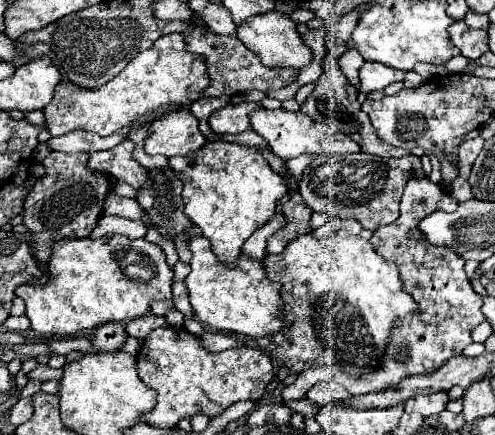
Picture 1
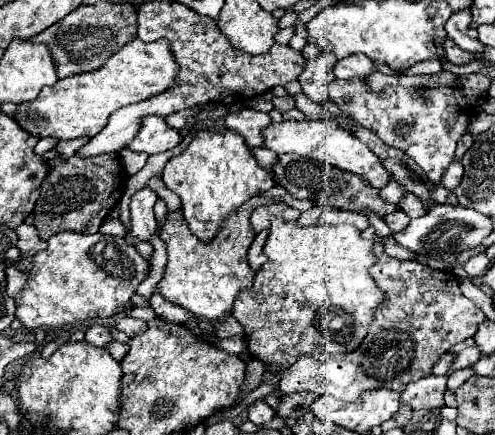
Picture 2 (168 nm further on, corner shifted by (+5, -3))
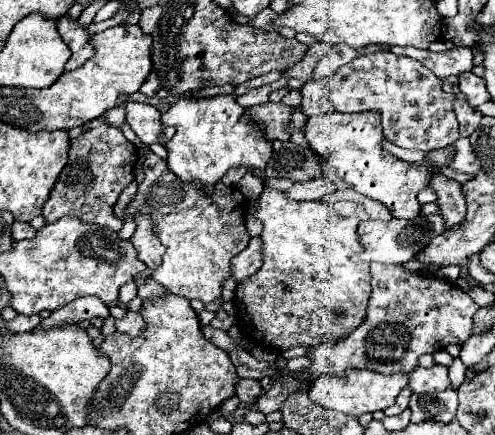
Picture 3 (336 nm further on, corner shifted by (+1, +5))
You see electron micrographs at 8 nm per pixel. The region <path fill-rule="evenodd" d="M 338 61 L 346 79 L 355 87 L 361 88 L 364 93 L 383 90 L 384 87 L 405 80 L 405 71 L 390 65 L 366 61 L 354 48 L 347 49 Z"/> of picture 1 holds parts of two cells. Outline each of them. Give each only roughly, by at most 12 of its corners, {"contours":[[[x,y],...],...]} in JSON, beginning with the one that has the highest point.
{"contours":[[[347,49],[338,59],[346,79],[361,88],[359,69],[365,63],[362,54]],[[365,61],[359,69],[364,93],[404,81],[405,71]]]}

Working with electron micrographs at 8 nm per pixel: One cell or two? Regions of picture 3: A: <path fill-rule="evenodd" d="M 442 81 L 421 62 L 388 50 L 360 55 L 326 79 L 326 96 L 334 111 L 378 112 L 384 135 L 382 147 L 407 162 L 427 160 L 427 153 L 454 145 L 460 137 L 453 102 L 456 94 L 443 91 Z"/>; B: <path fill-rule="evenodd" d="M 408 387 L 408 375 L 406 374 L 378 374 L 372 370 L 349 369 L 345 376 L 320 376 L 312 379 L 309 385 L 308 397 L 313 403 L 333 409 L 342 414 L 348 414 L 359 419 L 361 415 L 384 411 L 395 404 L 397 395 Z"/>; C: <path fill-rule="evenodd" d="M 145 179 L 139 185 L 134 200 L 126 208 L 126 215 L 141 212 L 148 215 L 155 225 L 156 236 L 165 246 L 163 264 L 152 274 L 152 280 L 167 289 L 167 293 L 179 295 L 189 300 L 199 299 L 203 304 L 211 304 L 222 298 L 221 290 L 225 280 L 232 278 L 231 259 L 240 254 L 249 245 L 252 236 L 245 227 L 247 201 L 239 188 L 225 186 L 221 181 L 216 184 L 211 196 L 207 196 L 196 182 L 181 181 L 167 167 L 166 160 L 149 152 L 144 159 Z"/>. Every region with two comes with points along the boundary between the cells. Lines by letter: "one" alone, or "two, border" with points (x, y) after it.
A: two, border (384, 138), (401, 147), (420, 149), (426, 153)
B: one
C: one

